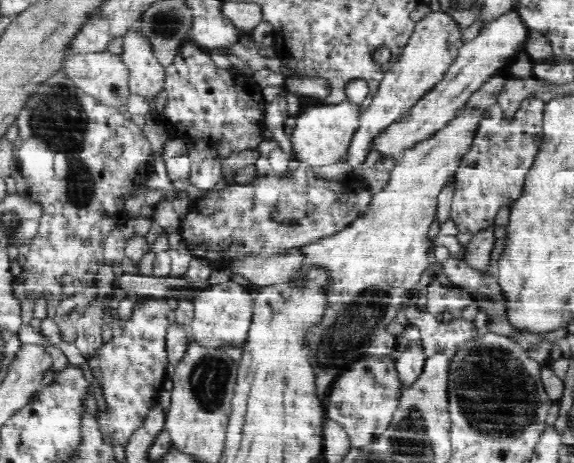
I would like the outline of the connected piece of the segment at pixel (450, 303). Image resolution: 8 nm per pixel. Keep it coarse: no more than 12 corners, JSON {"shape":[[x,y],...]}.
{"shape":[[437,279],[426,289],[427,311],[460,313],[474,299],[461,287],[448,290]]}

